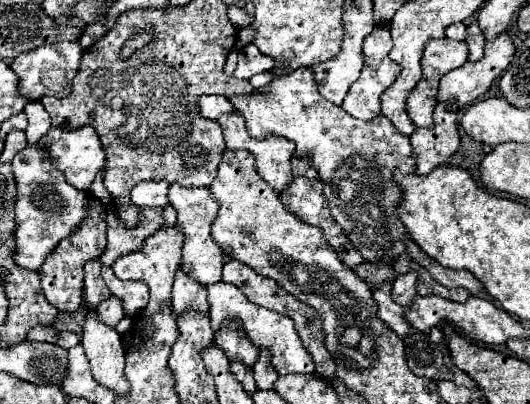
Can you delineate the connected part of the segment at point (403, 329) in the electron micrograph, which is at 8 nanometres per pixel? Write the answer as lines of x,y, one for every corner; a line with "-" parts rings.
385,284
377,290
373,290
373,298
379,304
379,318
395,333
404,338
408,336
411,326
405,320
405,310
393,302
391,298
391,284

